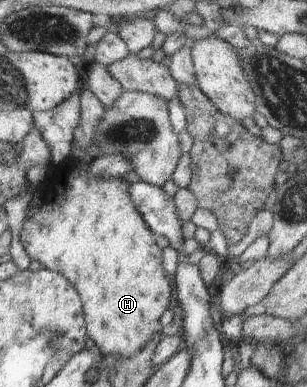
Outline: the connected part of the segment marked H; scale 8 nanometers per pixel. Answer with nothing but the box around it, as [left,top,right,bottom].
[20,155,174,358]

